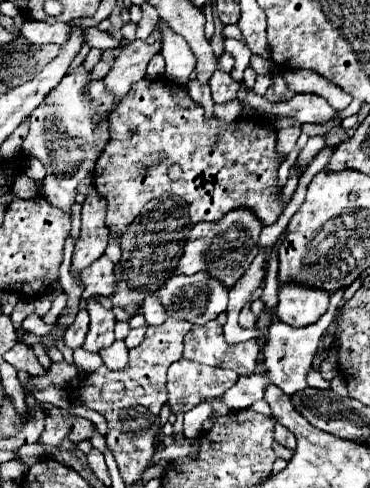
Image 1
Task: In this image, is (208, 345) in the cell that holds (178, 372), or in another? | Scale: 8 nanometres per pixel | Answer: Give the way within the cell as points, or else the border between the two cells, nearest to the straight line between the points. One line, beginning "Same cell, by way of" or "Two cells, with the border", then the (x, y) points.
Two cells, with the border (183, 358), (201, 365), (230, 369), (240, 376)

